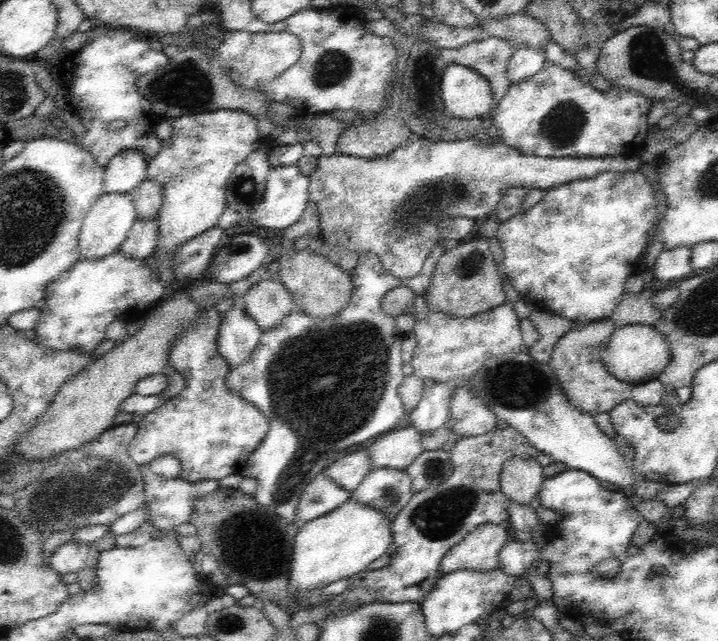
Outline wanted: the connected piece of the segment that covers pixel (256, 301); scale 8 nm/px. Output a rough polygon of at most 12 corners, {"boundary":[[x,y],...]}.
{"boundary":[[275,278],[254,283],[242,298],[262,331],[295,305]]}

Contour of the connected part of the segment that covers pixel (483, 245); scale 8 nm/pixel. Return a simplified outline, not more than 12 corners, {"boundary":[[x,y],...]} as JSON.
{"boundary":[[486,238],[438,260],[423,297],[472,317],[507,302]]}

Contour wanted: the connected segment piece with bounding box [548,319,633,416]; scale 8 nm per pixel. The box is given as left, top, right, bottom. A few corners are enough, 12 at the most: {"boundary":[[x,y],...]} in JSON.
{"boundary":[[612,319],[577,323],[548,362],[569,402],[609,413],[633,386],[609,374]]}

